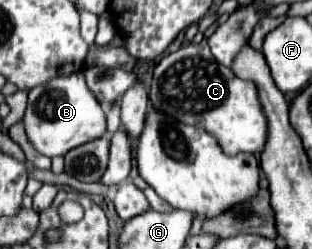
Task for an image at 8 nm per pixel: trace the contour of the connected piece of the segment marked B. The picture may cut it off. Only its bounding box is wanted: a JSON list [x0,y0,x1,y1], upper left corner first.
[22,74,106,158]

